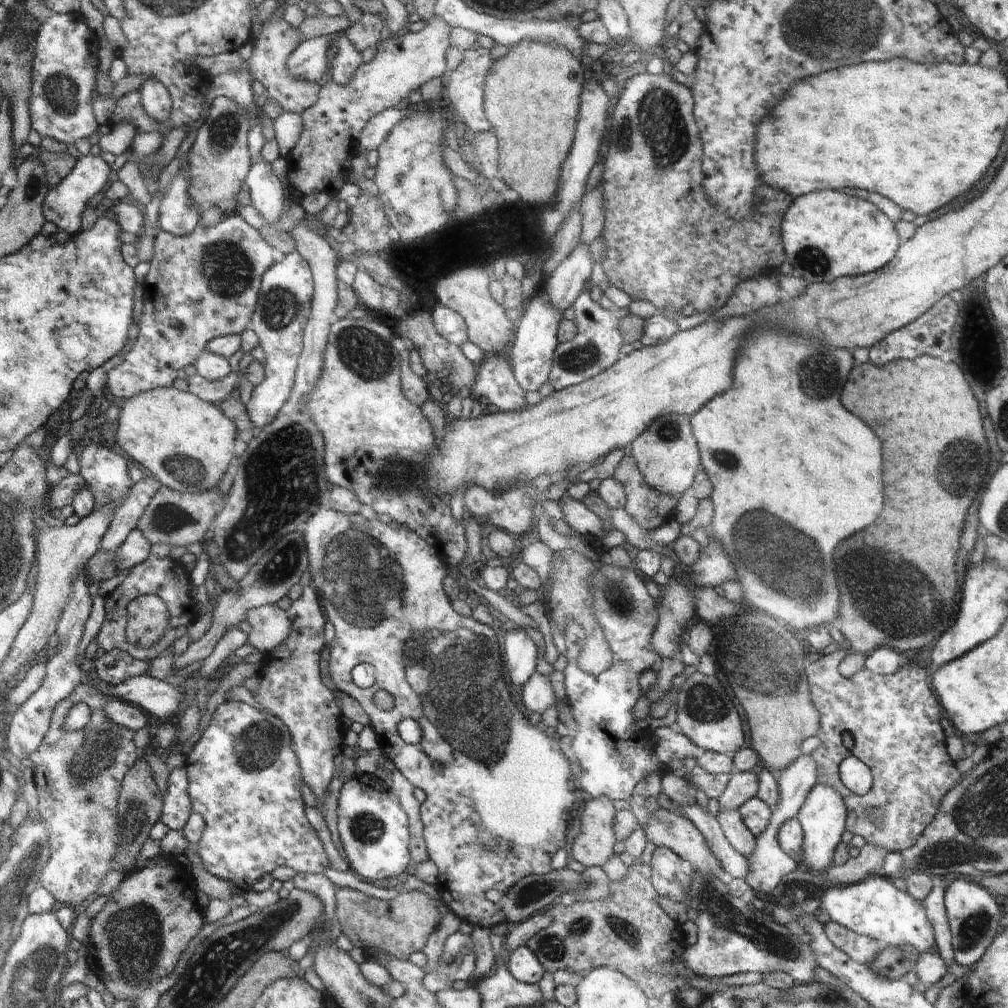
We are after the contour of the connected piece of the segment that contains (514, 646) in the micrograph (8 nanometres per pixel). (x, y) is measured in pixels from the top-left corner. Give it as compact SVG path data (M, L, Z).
M522 628L509 630L504 638L506 668L512 683L523 684L537 671L538 650L536 643Z

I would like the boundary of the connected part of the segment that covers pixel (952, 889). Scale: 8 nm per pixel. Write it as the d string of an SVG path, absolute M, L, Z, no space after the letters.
M962 879L954 880L945 889L944 904L952 934L952 950L954 950L955 961L962 966L970 967L981 960L984 952L988 952L986 948L990 946L992 938L998 932L1000 906L982 885L974 884L972 880L966 882Z

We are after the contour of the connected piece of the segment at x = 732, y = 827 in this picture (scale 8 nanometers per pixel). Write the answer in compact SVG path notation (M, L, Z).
M720 810L717 821L736 852L748 858L755 849L756 837L746 828L738 811Z

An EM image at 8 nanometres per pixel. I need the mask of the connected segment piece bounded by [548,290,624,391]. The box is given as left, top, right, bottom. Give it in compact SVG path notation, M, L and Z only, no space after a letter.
M584 290L578 295L573 304L577 335L566 343L558 343L553 356L553 366L549 374L549 383L557 391L578 383L588 381L616 364L623 356L620 348L624 344L619 320L614 317L612 310L604 309L592 301L589 291Z

